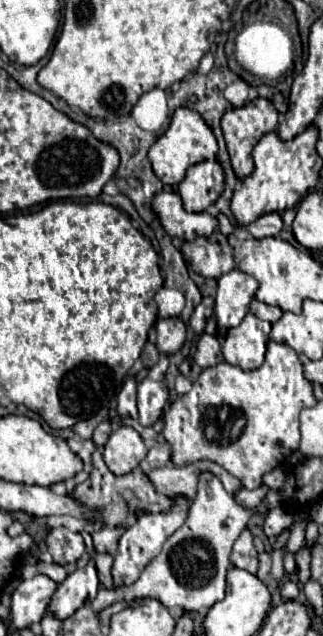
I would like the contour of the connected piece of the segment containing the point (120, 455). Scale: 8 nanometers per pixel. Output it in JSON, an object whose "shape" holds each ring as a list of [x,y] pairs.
{"shape":[[[119,427],[103,447],[103,459],[115,475],[131,473],[147,455],[141,435],[133,427]]]}

